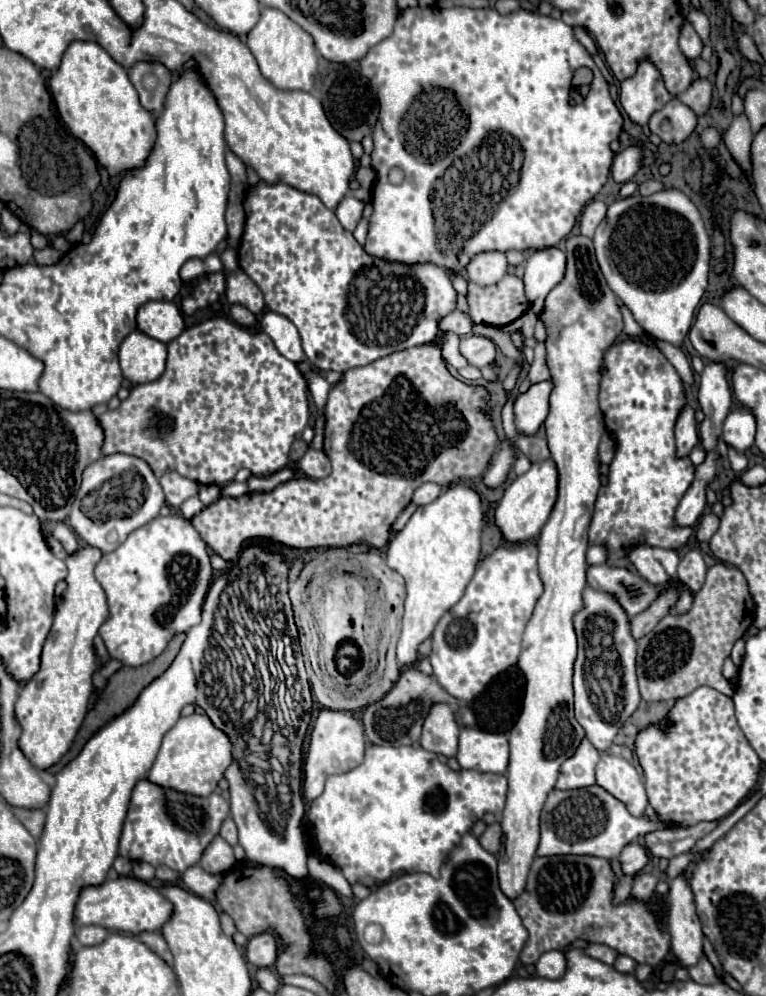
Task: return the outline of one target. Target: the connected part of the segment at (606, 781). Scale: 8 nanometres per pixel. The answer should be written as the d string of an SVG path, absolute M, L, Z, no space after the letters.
M601 753L597 763L597 785L617 797L631 815L641 817L647 807L643 777L635 765L623 757Z

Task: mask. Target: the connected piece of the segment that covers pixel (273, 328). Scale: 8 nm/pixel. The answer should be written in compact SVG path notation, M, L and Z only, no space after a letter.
M267 311L261 321L259 321L261 329L273 339L277 351L293 361L293 363L301 363L301 361L307 361L305 353L303 353L303 347L301 347L301 337L297 333L297 327L283 315L279 313L273 313L273 311Z

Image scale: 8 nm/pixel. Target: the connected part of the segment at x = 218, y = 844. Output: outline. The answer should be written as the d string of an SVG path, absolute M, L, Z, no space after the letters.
M219 835L209 843L209 847L205 849L205 853L199 861L199 865L207 873L213 873L213 875L227 873L235 863L237 861L235 861L235 855L233 855L233 847Z

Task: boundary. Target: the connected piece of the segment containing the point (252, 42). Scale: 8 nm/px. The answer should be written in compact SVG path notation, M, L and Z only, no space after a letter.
M263 9L261 19L255 29L247 35L247 47L257 59L257 65L265 79L269 79L277 89L283 91L313 91L313 79L317 73L317 53L313 39L297 23L293 23L285 13L277 9Z

